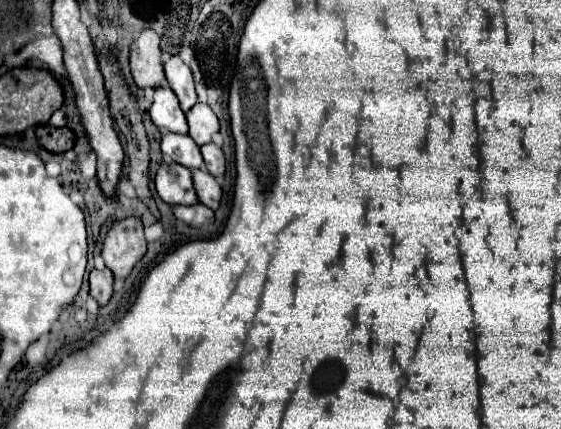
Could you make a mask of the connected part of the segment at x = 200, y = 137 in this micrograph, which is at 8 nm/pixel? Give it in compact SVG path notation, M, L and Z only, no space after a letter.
M193 105L191 111L185 113L189 123L189 135L197 145L205 145L211 141L211 135L219 131L219 119L211 111L209 105Z

